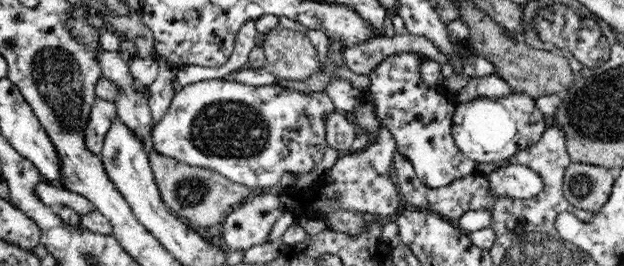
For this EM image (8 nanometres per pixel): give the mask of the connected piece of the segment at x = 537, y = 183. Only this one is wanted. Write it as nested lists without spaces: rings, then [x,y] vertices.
[[[514,161],[506,167],[500,166],[487,176],[492,196],[530,199],[544,187],[540,174]]]

